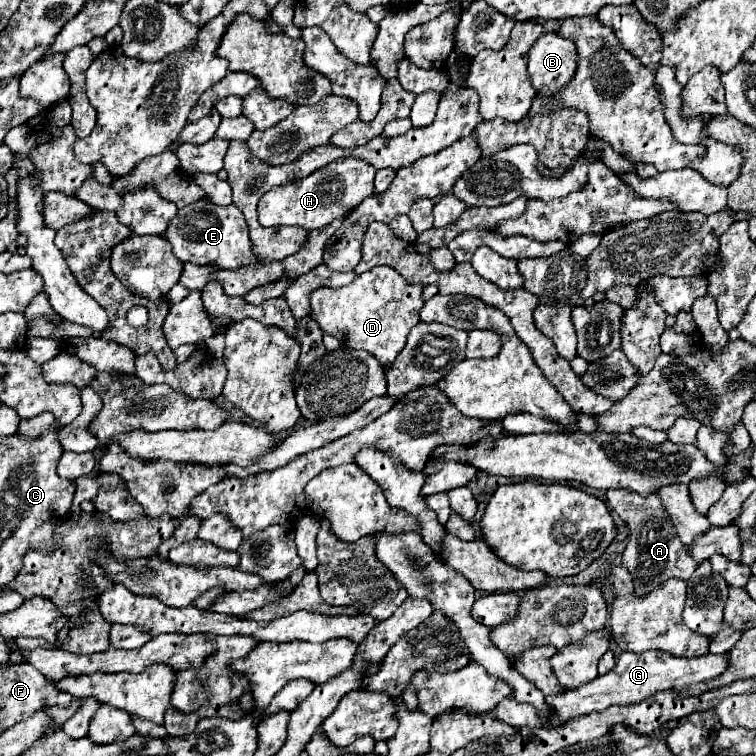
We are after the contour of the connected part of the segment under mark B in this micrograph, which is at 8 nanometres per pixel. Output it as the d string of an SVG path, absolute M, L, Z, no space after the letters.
M543 34L529 50L527 72L539 96L565 86L575 72L575 44L559 34Z

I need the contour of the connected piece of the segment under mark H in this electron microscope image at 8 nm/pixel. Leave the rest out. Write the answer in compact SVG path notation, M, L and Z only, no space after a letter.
M345 158L327 164L319 172L305 176L303 180L295 180L289 184L281 184L265 192L259 200L259 224L261 226L301 226L305 230L325 228L331 220L345 216L353 208L357 208L367 196L375 192L375 168L371 168L365 160Z

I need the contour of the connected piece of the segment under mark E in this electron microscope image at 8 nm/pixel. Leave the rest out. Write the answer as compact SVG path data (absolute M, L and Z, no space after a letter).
M209 200L193 202L177 212L177 216L171 220L165 238L173 246L173 254L181 262L193 262L199 266L217 266L225 270L239 270L245 266L263 264L255 252L253 244L249 240L247 224L243 214L237 206L215 206Z

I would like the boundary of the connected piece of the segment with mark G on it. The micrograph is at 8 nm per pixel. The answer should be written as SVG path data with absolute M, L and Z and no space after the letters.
M647 650L641 654L621 652L611 672L597 676L589 684L583 684L559 696L547 696L547 704L555 712L555 724L563 724L571 718L577 718L589 712L601 712L613 704L637 704L661 690L679 690L683 686L713 680L715 676L725 672L725 668L727 668L727 656L715 656L715 654L677 658L667 652L655 652L655 650Z

